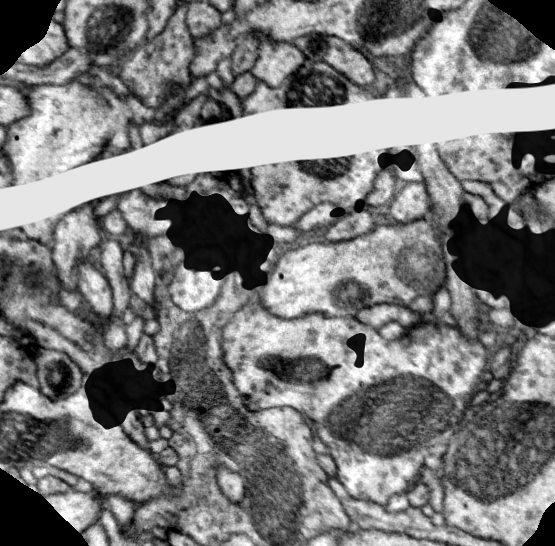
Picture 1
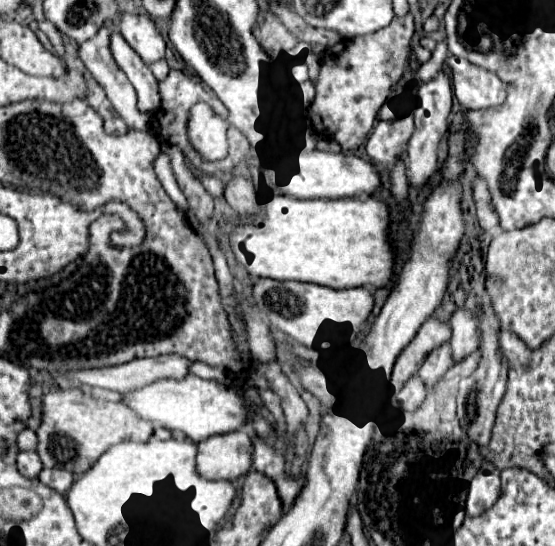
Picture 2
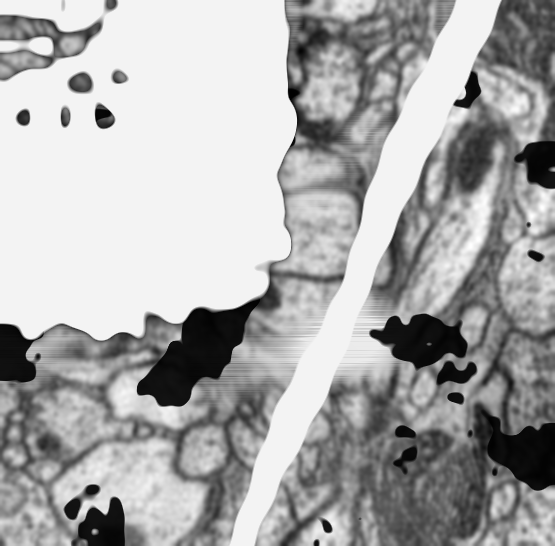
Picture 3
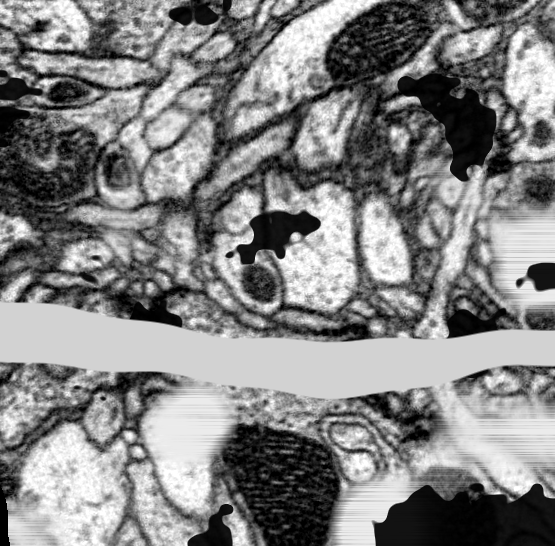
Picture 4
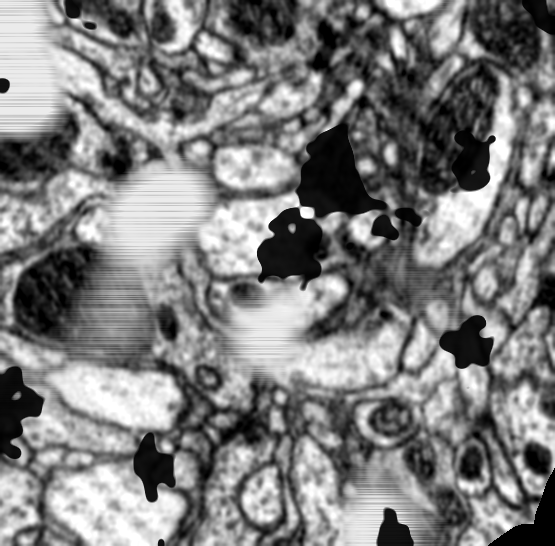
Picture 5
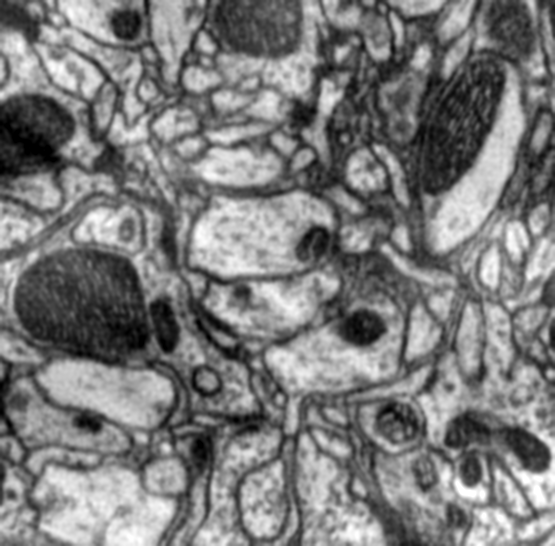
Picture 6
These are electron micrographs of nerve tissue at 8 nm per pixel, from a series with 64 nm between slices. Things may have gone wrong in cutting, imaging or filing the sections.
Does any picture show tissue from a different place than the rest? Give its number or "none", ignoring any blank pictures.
1

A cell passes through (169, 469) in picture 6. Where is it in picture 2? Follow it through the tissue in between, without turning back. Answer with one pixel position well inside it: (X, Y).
(223, 457)

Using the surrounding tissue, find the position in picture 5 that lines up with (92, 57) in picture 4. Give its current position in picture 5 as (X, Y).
(499, 420)

